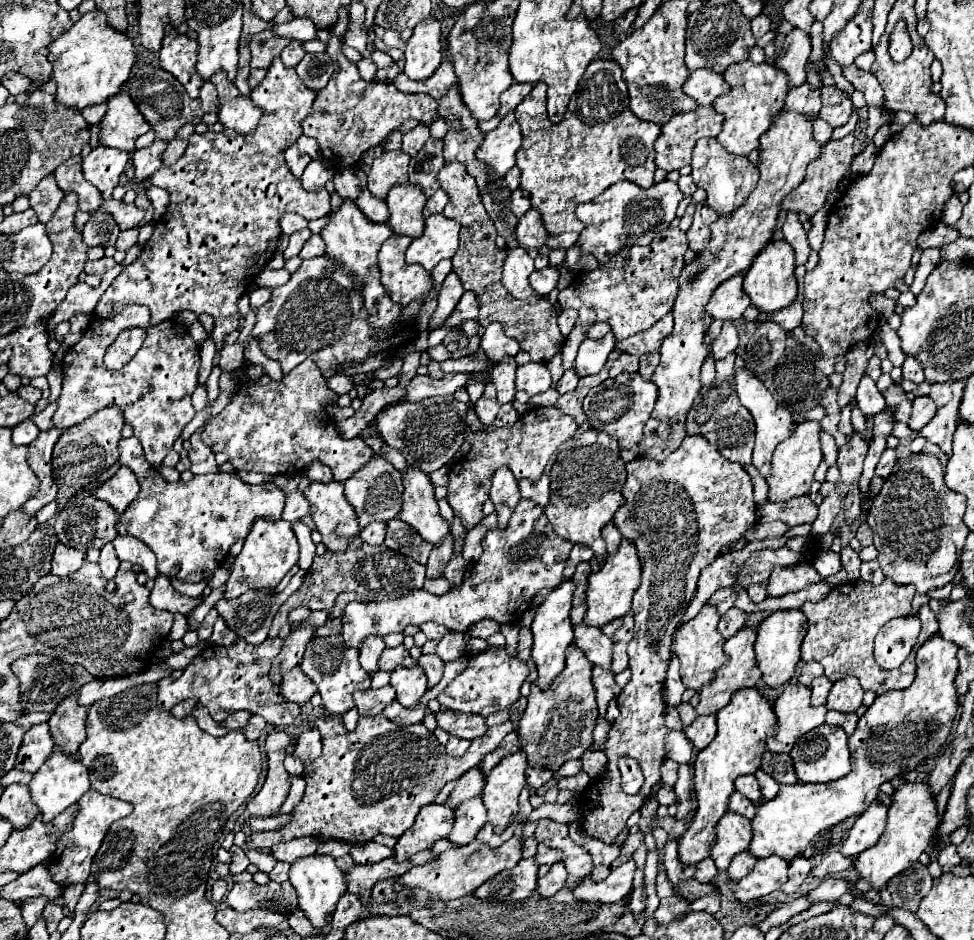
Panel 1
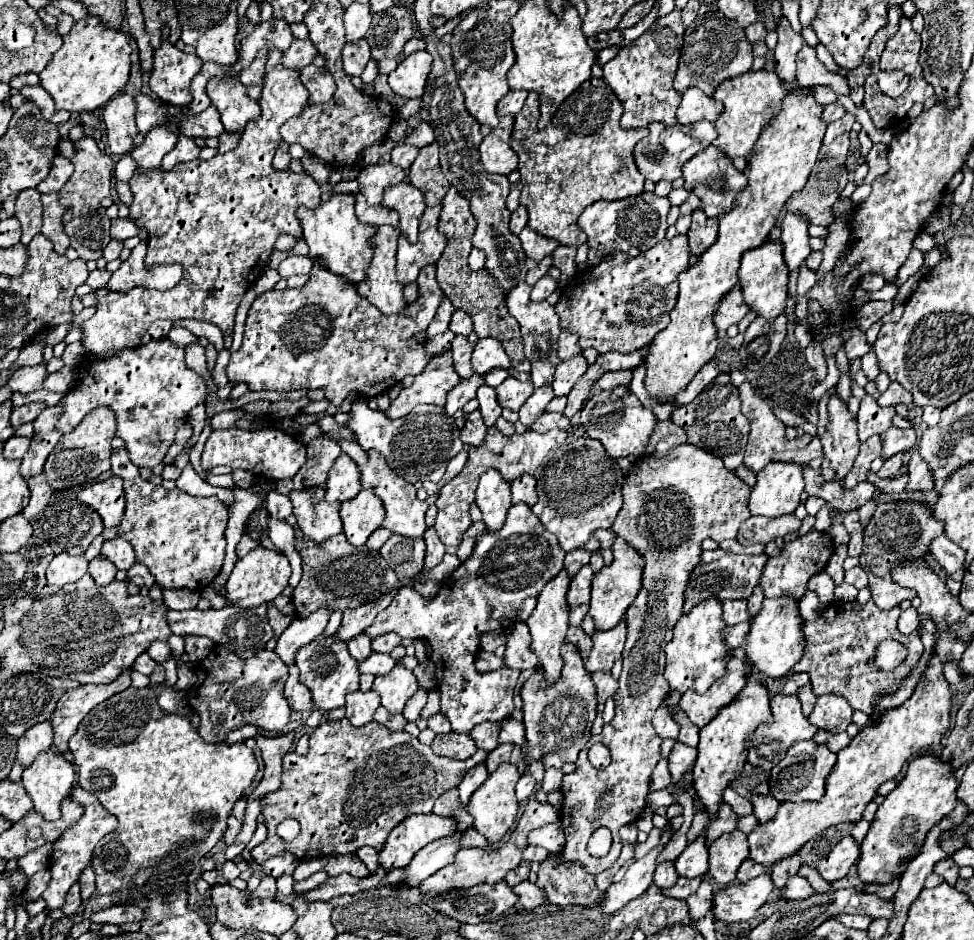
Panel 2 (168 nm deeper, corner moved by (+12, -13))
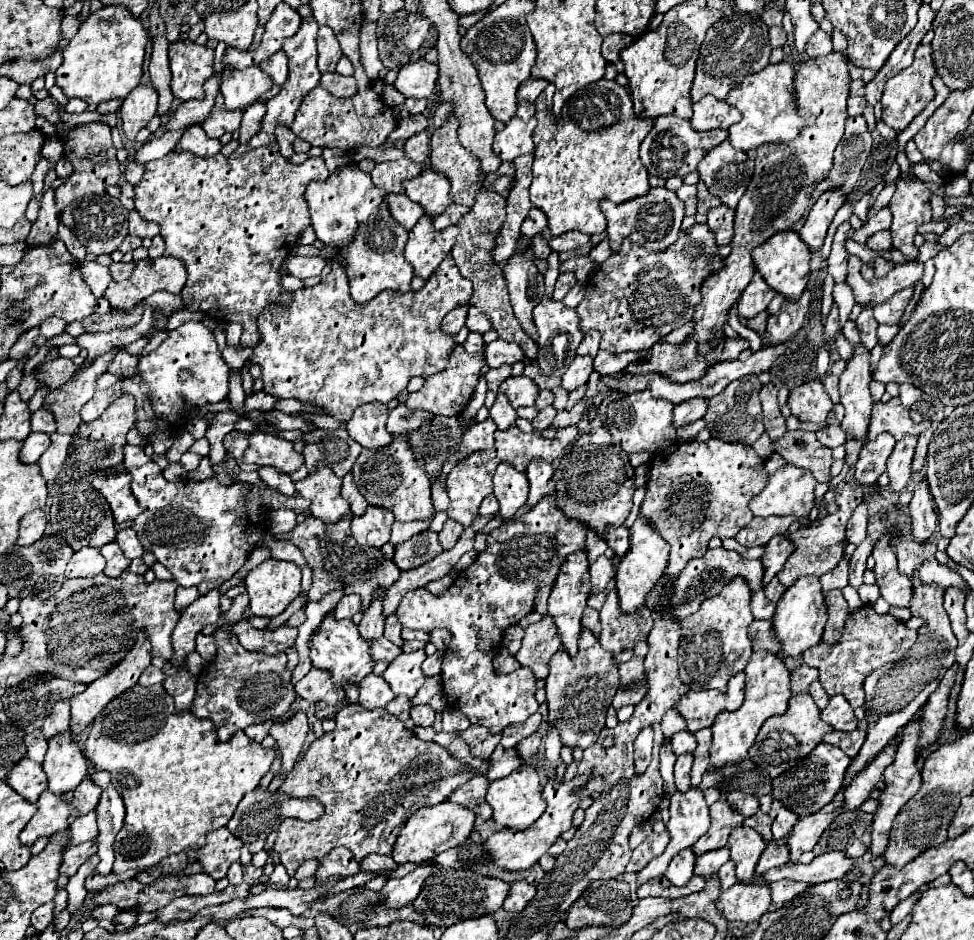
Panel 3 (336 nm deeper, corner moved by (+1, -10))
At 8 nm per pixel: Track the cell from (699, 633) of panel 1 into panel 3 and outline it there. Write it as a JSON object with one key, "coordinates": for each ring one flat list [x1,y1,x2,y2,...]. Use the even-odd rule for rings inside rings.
{"coordinates":[[737,577,727,583,719,595,703,601,697,613,683,619,681,627,687,631,687,635,679,645,679,675,691,689,725,691,729,677,747,665,751,657,751,639,747,635,747,627,753,621,749,599,751,591,745,579]]}

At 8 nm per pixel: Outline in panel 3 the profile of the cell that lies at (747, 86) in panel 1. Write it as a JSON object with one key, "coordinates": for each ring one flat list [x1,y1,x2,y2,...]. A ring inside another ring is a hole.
{"coordinates":[[769,63,763,71,743,79,741,85,733,87,727,95,727,103,737,107,743,115,743,119,729,127,729,143,739,151,755,149,763,143,781,143,791,141,799,135,802,127,807,123,814,123,812,117,803,118,797,115,795,105,795,91,793,91,793,75,795,69,791,63]]}

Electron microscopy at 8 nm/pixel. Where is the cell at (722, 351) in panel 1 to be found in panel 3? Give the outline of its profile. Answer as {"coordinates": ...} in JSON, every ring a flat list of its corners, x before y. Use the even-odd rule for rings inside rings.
{"coordinates":[[695,397,695,399,687,399,679,405,675,405,675,417,673,417,675,427,681,427,681,425,687,425,687,423,701,419,707,411,707,403,709,403,709,399]]}

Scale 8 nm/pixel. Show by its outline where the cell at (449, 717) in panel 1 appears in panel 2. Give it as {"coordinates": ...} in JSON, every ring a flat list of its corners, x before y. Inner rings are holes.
{"coordinates":[[482,722,478,726,472,728,472,738,476,738,476,746,492,752,500,742,498,742,498,734,500,734,502,724,500,722]]}

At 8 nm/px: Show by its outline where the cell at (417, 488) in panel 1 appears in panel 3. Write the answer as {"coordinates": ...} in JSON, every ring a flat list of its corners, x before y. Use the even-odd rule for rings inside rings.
{"coordinates":[[395,435,395,441,387,447,363,449,353,465,353,475,367,503,393,511,397,521,429,521,435,517,431,481,425,475,423,465,415,461,411,447,403,435]]}

